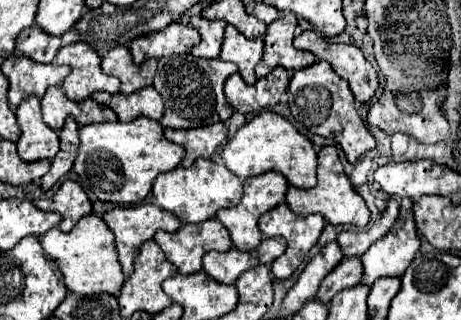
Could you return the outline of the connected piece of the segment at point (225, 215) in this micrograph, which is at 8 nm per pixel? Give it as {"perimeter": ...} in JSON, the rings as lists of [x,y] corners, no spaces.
{"perimeter":[[[261,174],[259,178],[249,178],[247,182],[243,182],[243,198],[235,208],[229,210],[219,210],[217,212],[217,220],[223,222],[223,226],[229,230],[233,246],[239,250],[251,250],[255,246],[259,246],[259,242],[263,240],[261,230],[257,228],[257,220],[263,212],[275,208],[279,202],[285,200],[285,192],[287,192],[289,184],[287,178],[283,178],[283,174]]]}

